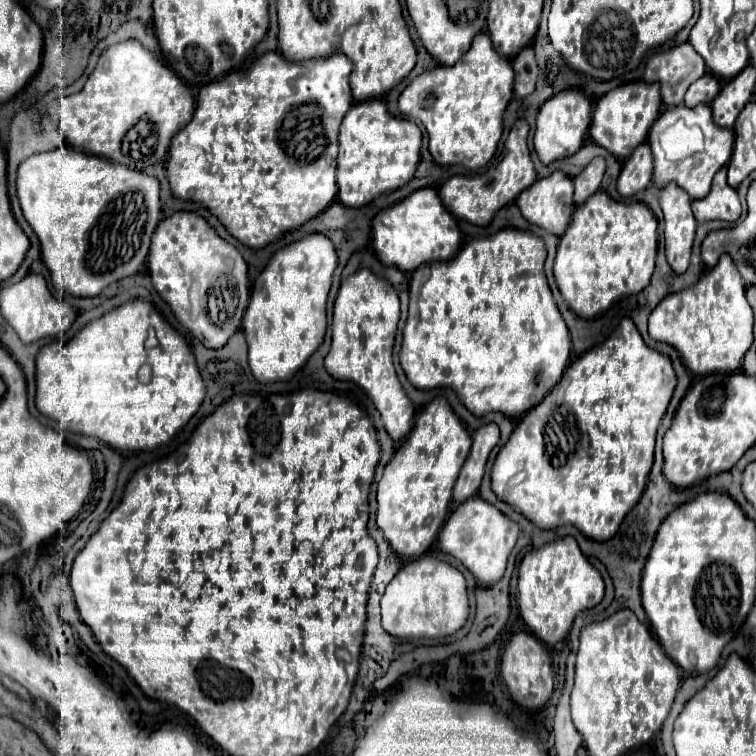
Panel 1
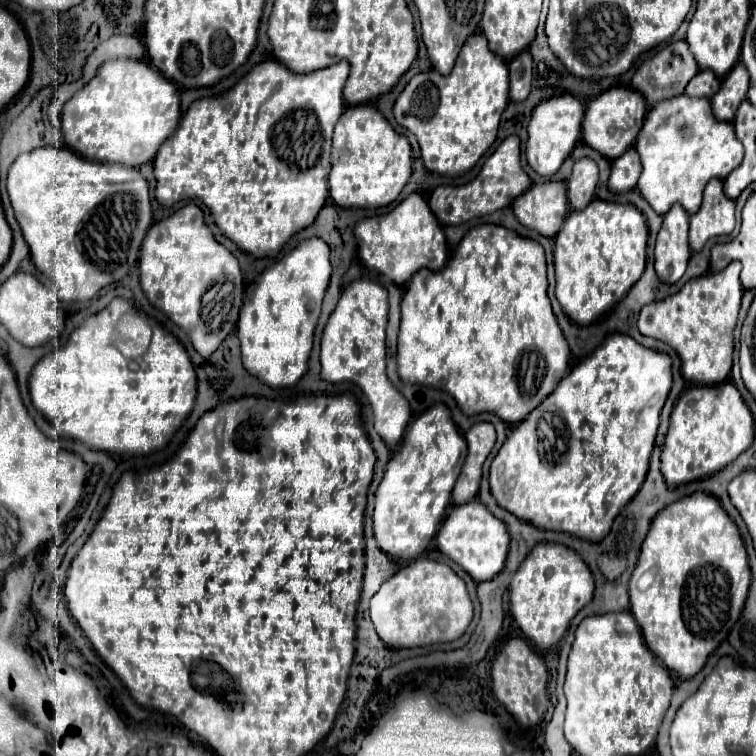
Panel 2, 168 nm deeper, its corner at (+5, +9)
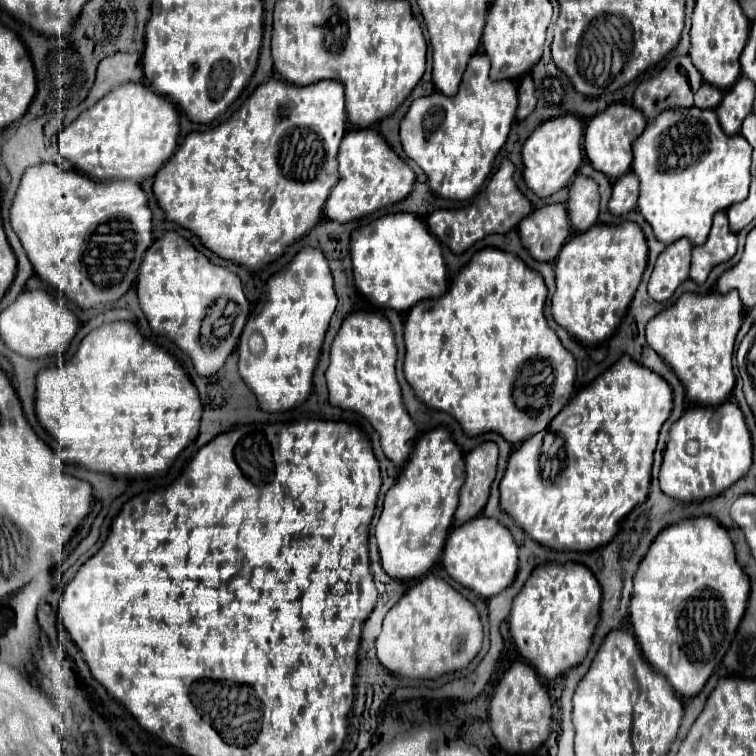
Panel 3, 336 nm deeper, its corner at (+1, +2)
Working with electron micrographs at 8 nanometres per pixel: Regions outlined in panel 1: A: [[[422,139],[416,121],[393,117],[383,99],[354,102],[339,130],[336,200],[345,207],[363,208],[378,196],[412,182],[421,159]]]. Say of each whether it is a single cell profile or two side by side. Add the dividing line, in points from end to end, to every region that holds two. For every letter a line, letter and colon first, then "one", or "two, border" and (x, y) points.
A: one

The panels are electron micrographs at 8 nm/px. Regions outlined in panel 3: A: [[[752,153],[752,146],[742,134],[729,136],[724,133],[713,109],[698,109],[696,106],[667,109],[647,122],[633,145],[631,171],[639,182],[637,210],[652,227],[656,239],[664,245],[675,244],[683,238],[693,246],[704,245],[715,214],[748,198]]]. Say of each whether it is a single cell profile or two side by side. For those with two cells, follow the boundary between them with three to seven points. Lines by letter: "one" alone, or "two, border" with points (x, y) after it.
A: one

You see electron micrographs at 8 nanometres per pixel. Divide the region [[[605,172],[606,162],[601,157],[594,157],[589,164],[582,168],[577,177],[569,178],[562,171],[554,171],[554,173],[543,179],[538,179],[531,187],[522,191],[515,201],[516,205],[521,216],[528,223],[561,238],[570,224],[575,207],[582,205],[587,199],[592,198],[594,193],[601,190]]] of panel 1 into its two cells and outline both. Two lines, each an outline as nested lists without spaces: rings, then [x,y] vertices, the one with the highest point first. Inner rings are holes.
[[[594,157],[589,164],[582,168],[577,177],[572,177],[574,183],[574,200],[576,206],[582,205],[594,193],[601,190],[606,172],[604,158]]]
[[[554,171],[545,178],[535,181],[531,187],[522,191],[516,199],[516,205],[528,223],[552,233],[561,238],[570,224],[572,214],[576,207],[574,200],[574,183],[562,171]]]

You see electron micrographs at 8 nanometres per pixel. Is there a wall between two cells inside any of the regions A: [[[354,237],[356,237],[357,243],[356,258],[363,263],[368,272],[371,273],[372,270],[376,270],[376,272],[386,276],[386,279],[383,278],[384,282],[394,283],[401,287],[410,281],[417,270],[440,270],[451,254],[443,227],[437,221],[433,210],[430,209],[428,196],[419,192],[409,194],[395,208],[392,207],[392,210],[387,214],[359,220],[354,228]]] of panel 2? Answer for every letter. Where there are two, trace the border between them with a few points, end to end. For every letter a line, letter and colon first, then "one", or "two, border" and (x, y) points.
A: one

